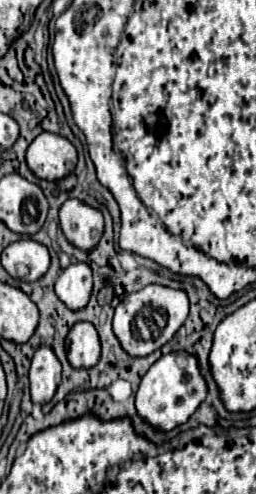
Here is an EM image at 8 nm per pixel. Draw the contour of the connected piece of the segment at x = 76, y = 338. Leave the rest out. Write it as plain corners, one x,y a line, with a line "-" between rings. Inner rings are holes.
77,323
67,335
67,359
75,369
89,369
101,357
101,343
91,323

